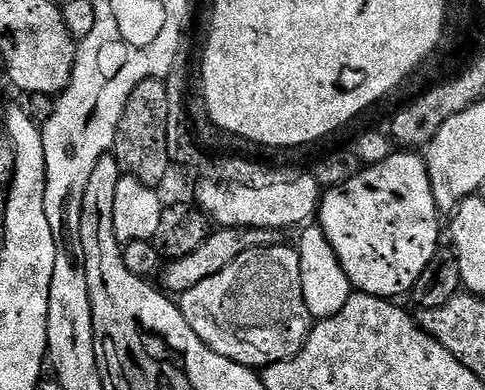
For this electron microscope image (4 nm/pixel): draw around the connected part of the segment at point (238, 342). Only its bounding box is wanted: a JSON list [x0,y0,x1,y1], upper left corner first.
[180,243,312,371]

